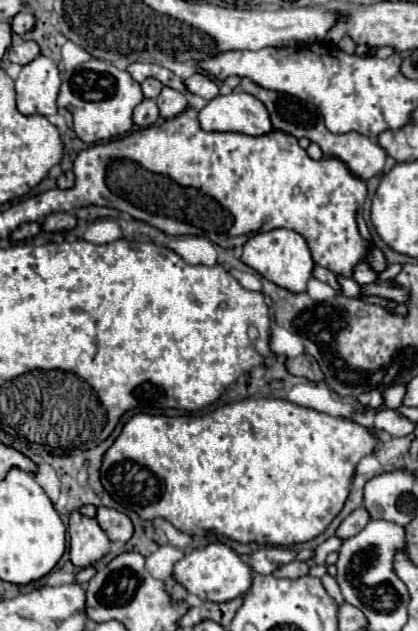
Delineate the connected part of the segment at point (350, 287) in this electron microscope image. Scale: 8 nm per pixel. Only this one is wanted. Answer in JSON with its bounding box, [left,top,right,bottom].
[337,277,363,297]

